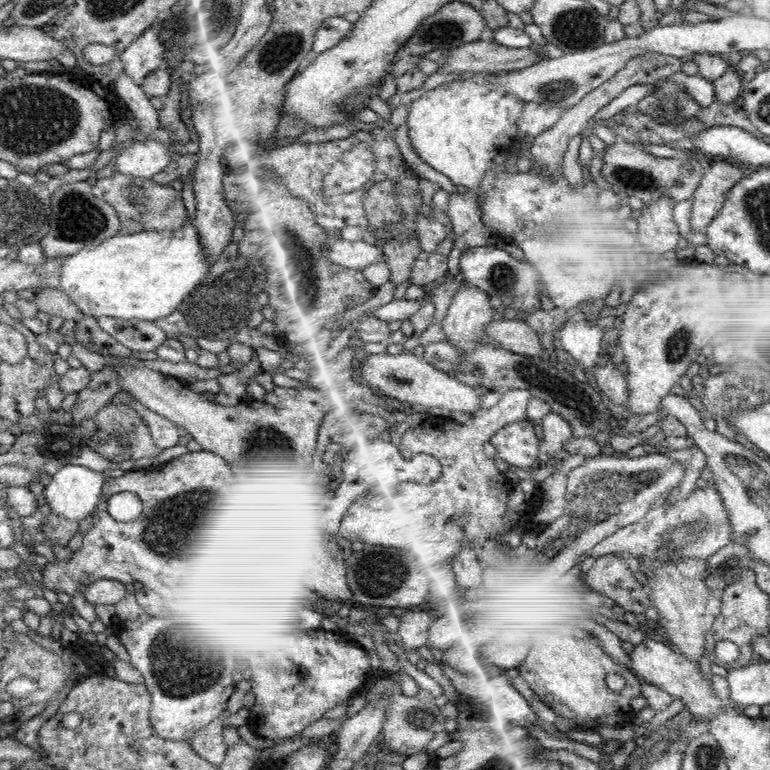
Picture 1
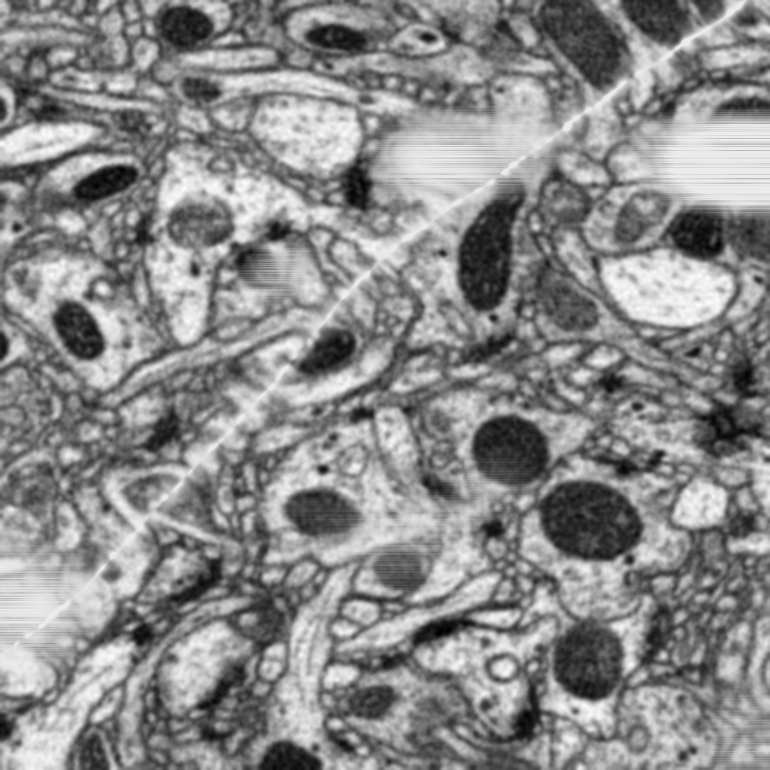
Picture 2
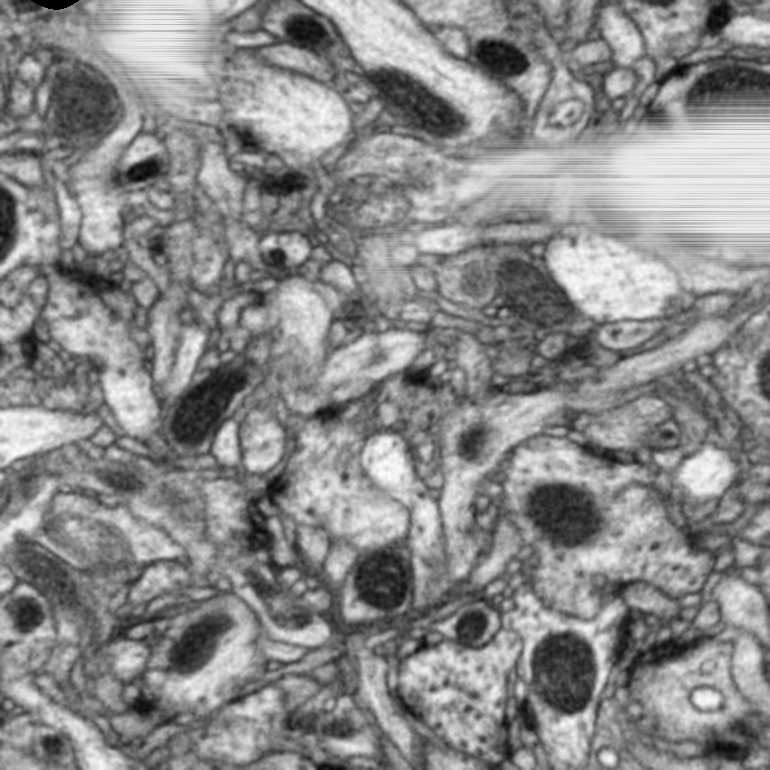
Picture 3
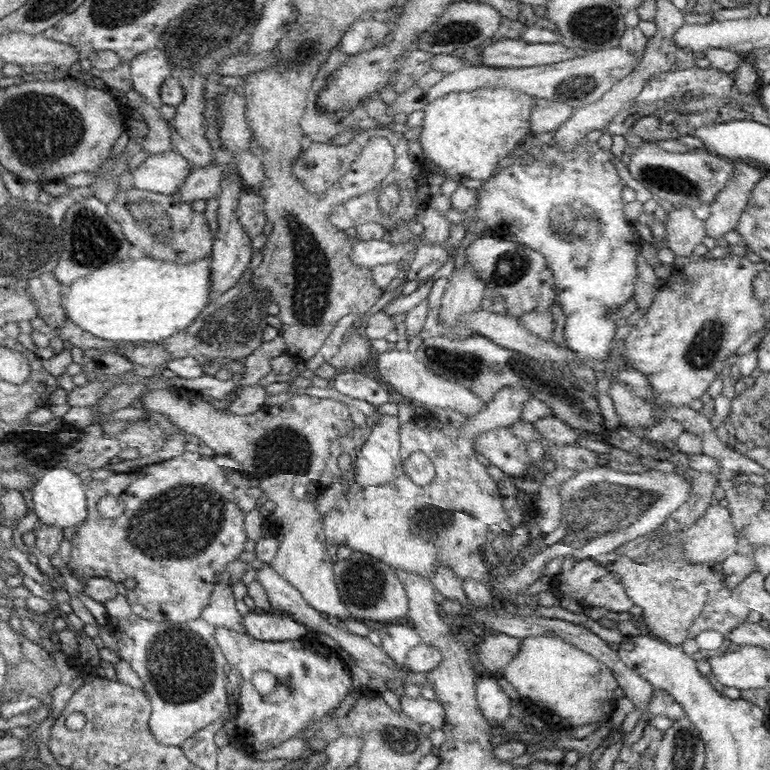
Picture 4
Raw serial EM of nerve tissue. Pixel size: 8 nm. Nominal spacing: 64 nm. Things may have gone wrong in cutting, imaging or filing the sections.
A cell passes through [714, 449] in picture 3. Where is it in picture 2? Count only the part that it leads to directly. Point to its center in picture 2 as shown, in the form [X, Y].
[702, 503]

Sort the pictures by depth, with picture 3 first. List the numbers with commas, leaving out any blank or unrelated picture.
3, 1, 4, 2

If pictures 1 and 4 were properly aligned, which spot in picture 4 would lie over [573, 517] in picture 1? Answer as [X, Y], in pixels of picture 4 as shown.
[573, 530]

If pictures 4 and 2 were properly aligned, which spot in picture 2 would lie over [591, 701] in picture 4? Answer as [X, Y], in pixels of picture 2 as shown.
[179, 686]

